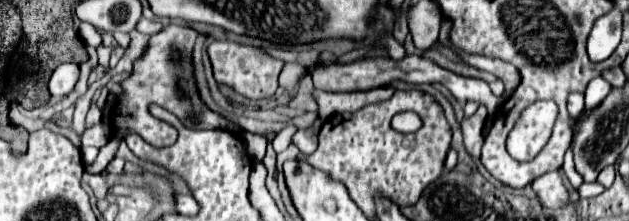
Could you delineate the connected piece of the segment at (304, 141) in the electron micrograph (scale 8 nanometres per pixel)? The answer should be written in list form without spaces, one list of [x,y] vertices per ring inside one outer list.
[[[308,127],[308,129],[298,129],[292,137],[292,143],[302,151],[302,153],[312,153],[316,149],[316,143],[318,143],[318,133]]]

